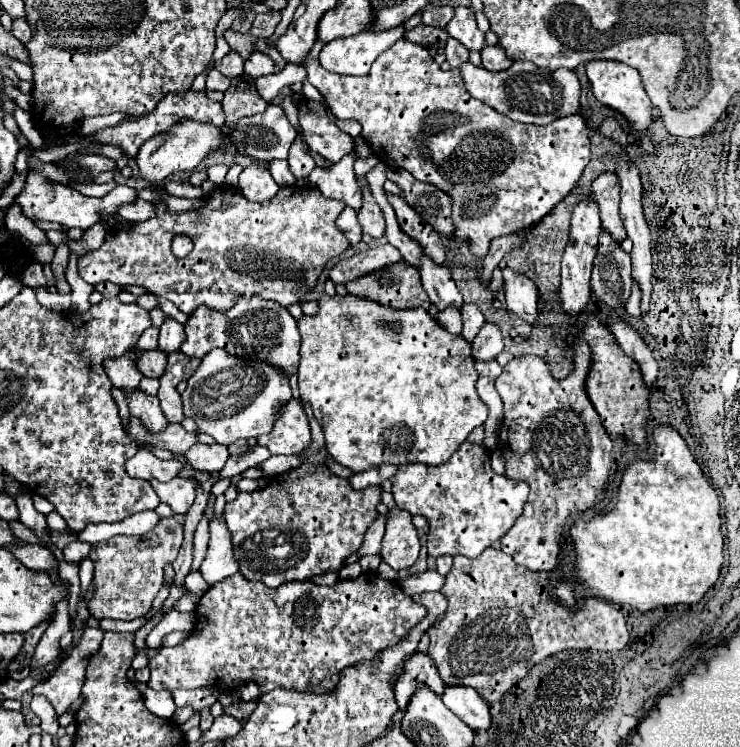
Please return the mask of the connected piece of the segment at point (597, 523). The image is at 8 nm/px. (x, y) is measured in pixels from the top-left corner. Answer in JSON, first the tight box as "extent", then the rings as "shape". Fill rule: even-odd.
{"extent":[570,427,724,611],"shape":[[[656,427],[654,443],[654,461],[636,461],[626,469],[618,491],[616,509],[590,521],[578,521],[570,529],[578,561],[576,575],[582,579],[582,583],[600,593],[604,599],[640,611],[650,611],[660,605],[698,603],[718,581],[724,563],[724,537],[720,531],[722,521],[716,491],[704,477],[686,441],[672,427]]]}

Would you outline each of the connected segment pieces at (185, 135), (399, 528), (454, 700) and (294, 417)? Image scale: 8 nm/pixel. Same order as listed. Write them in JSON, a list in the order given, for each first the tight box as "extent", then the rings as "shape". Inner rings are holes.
[{"extent":[136,121,224,183],"shape":[[[178,121],[170,131],[158,133],[158,137],[148,139],[142,149],[138,151],[136,163],[140,167],[140,173],[150,183],[160,183],[164,177],[176,173],[176,171],[194,171],[198,163],[214,149],[220,147],[224,139],[224,133],[220,127],[210,123],[198,123],[198,121]]]},{"extent":[382,509,420,569],"shape":[[[388,509],[386,535],[382,539],[382,557],[392,569],[412,567],[418,559],[420,543],[412,525],[412,515],[404,509]]]},{"extent":[442,687,492,731],"shape":[[[446,687],[442,701],[470,729],[474,729],[474,731],[490,729],[490,725],[492,725],[490,705],[484,703],[472,687]]]},{"extent":[258,399,312,455],"shape":[[[292,399],[288,405],[282,407],[282,419],[276,421],[272,433],[258,437],[258,445],[264,445],[270,449],[270,453],[278,455],[292,455],[302,453],[310,447],[312,435],[308,417],[304,413],[302,401]]]}]

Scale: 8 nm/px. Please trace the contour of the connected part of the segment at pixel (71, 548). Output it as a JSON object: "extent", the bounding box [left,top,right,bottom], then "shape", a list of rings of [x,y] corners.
{"extent":[64,541,92,563],"shape":[[[72,541],[68,547],[64,547],[64,559],[68,563],[80,563],[88,553],[90,553],[92,545],[86,541]]]}

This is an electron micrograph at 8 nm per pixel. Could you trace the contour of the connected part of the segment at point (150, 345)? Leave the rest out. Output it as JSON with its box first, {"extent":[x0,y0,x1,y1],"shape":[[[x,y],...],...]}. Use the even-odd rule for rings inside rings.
{"extent":[136,327,158,353],"shape":[[[148,327],[146,331],[144,331],[144,335],[138,339],[138,343],[136,343],[136,349],[138,349],[138,353],[144,349],[156,349],[158,345],[158,329],[156,327]]]}

